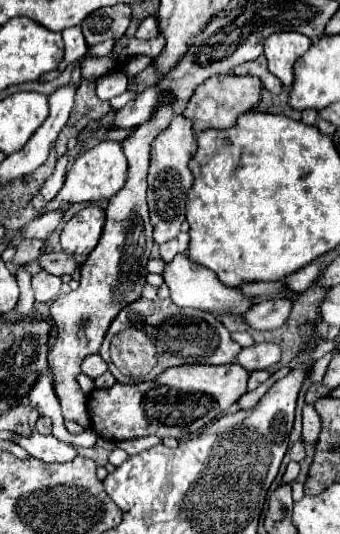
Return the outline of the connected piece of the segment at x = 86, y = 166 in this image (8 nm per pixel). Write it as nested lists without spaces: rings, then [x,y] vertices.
[[[101,140],[95,148],[83,152],[71,166],[71,170],[67,172],[65,184],[59,190],[59,194],[47,202],[43,206],[43,212],[51,212],[55,208],[59,208],[63,202],[99,202],[99,200],[109,200],[111,196],[115,196],[115,192],[119,192],[123,188],[127,180],[127,158],[123,156],[121,144],[119,142],[111,142],[111,140]]]

